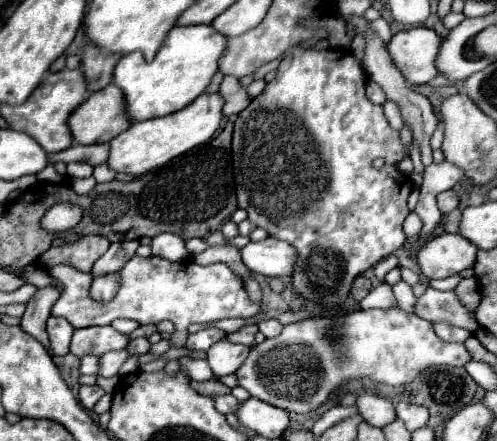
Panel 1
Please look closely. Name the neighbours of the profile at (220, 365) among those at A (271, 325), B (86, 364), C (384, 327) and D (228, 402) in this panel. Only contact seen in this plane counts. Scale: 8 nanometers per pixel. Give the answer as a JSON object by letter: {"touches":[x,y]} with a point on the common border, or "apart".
{"A":"apart","B":"apart","C":{"touches":[243,361]},"D":"apart"}

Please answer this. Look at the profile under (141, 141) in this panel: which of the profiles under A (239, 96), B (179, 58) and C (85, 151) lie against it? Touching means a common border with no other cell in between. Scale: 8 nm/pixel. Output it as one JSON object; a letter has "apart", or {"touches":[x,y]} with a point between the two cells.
{"A":{"touches":[223,105]},"B":{"touches":[170,112]},"C":{"touches":[109,151]}}

